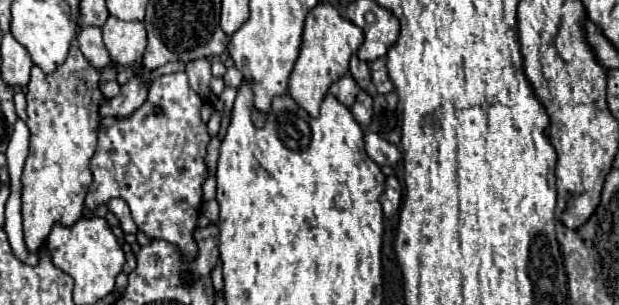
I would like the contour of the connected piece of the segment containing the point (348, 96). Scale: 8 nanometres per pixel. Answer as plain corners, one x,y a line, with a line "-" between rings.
346,75
346,77
342,77
340,81
336,81
336,83
330,87
330,93
332,93
340,103
344,103
346,107
350,107
350,105
354,103
356,95
360,93
360,87
356,85
356,81
354,81
350,75

